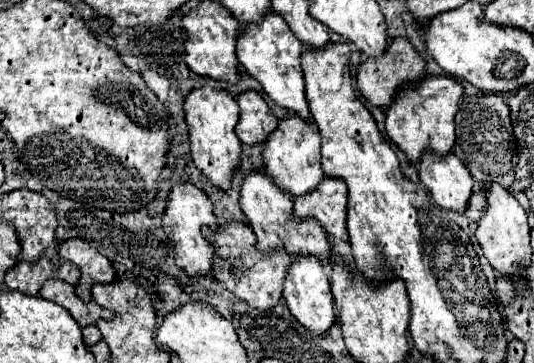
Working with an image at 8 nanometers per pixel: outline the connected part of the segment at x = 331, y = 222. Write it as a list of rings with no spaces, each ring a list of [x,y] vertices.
[[[324,178],[316,190],[296,198],[294,216],[314,218],[334,238],[346,240],[346,182],[340,178]]]

